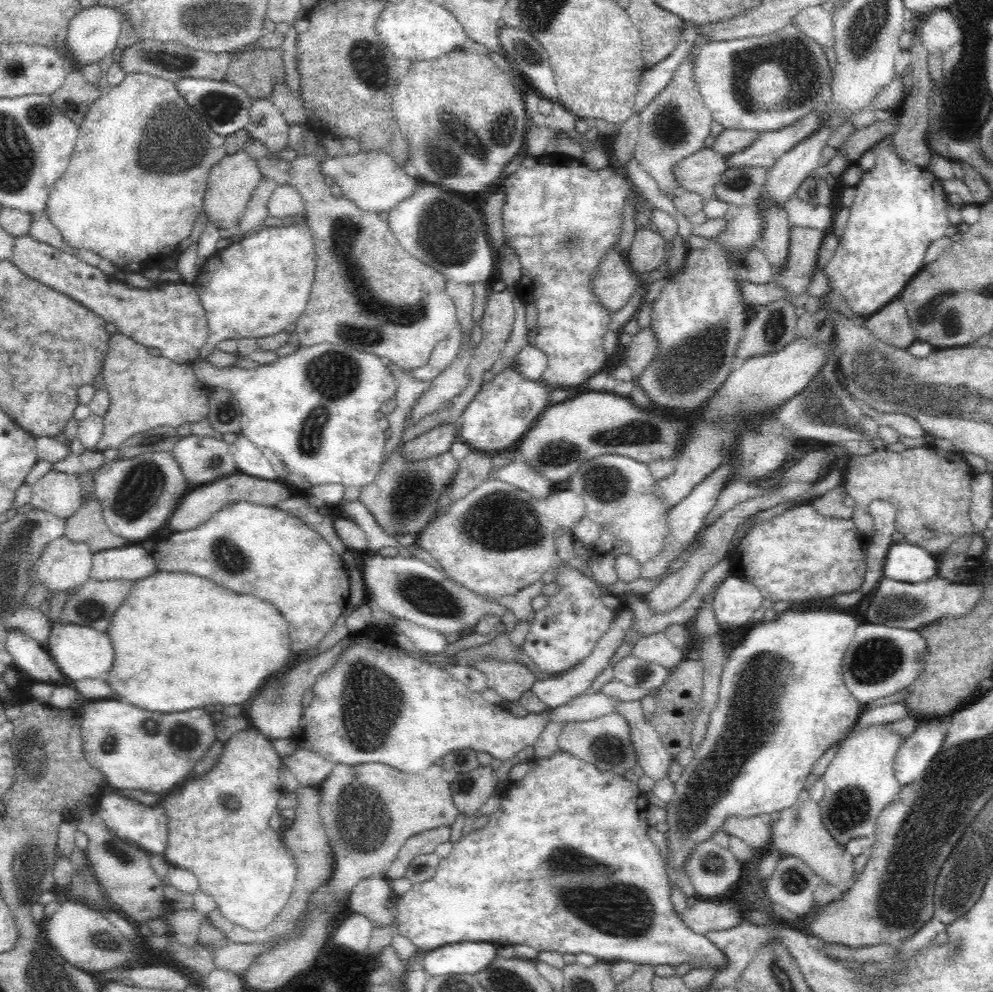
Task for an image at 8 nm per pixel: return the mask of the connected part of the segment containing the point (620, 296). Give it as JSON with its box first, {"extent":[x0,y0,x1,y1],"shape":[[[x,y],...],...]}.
{"extent":[592,244,640,313],"shape":[[[615,244],[612,250],[608,250],[592,280],[592,293],[598,295],[600,303],[610,313],[628,304],[640,284],[638,274],[628,267],[628,262],[624,257],[620,257],[614,247]]]}

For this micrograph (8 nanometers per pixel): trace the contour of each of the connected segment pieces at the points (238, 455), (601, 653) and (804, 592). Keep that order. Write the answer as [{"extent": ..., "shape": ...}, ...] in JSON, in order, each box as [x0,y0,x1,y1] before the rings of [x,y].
[{"extent":[229,434,278,480],"shape":[[[238,434],[236,441],[229,445],[229,451],[239,473],[264,480],[278,480],[263,452],[242,434]]]},{"extent":[531,609,634,709],"shape":[[[625,609],[620,612],[620,615],[612,620],[608,632],[598,640],[594,650],[586,658],[583,658],[576,666],[566,672],[562,672],[562,674],[558,674],[556,677],[549,676],[546,679],[537,680],[531,688],[534,694],[546,707],[554,709],[566,704],[570,699],[576,698],[576,696],[582,693],[590,692],[592,681],[608,666],[608,661],[613,652],[616,652],[616,649],[624,644],[623,638],[625,637],[625,632],[628,627],[632,627],[632,624],[634,624],[634,618],[631,610]]]},{"extent":[736,502,868,602],"shape":[[[808,502],[802,503],[751,528],[736,547],[742,554],[738,573],[772,602],[822,600],[861,586],[868,566],[868,540],[851,518],[824,516]]]}]

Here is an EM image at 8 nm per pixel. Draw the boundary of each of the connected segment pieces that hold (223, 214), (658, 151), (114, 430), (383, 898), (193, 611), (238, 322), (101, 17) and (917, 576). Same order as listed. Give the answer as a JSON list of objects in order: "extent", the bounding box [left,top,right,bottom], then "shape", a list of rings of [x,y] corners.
[{"extent":[204,149,264,229],"shape":[[[244,149],[221,158],[211,169],[204,196],[204,210],[208,220],[216,223],[219,229],[235,229],[240,217],[250,202],[254,189],[264,178],[258,169],[256,159],[250,157]]]},{"extent":[634,35,714,197],"shape":[[[700,35],[690,48],[678,70],[674,72],[669,84],[652,100],[652,103],[639,112],[638,140],[634,155],[644,171],[658,183],[658,189],[669,197],[684,194],[681,184],[673,173],[674,166],[684,157],[704,147],[704,139],[710,134],[710,122],[713,118],[710,109],[704,105],[704,100],[698,91],[694,76],[695,50],[704,43],[714,41],[708,35]]]},{"extent":[96,323,209,450],"shape":[[[106,323],[105,327],[110,337],[108,352],[101,368],[101,376],[105,382],[105,389],[110,395],[110,408],[103,416],[102,439],[96,450],[118,449],[128,438],[158,426],[172,426],[186,431],[190,425],[209,416],[209,387],[197,379],[190,363],[180,364],[162,355],[152,356],[144,345],[118,333],[115,324]]]},{"extent":[347,875,395,927],"shape":[[[372,875],[351,890],[347,897],[347,906],[350,912],[366,916],[373,927],[388,927],[395,923],[388,907],[388,900],[392,896],[390,882],[382,875]]]},{"extent":[106,571,294,714],"shape":[[[157,571],[134,581],[134,588],[110,618],[106,632],[114,656],[107,682],[114,694],[128,698],[144,710],[172,714],[194,708],[244,705],[261,690],[270,676],[294,665],[288,623],[274,606],[256,596],[236,594],[200,576],[184,572]]]},{"extent":[192,223,315,360],"shape":[[[292,223],[282,228],[266,227],[252,236],[246,236],[238,243],[230,243],[227,247],[217,250],[200,266],[198,276],[192,283],[198,291],[208,319],[208,336],[199,350],[199,356],[208,360],[220,341],[270,336],[288,328],[288,324],[295,323],[307,305],[314,284],[315,266],[314,239],[307,223]]]},{"extent":[64,5,123,70],"shape":[[[94,5],[80,9],[77,16],[69,22],[64,40],[69,56],[77,63],[77,70],[83,66],[101,61],[106,55],[117,52],[116,41],[121,34],[123,20],[114,7]]]},{"extent":[883,542,939,584],"shape":[[[895,542],[886,555],[883,577],[916,584],[931,580],[938,568],[939,559],[936,554],[915,544]]]}]

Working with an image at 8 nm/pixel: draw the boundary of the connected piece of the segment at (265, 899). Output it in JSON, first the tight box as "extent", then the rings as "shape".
{"extent":[158,727,296,931],"shape":[[[255,727],[235,732],[223,746],[216,764],[204,775],[194,775],[179,787],[167,793],[158,804],[167,816],[168,842],[164,856],[170,865],[189,870],[196,876],[199,889],[211,896],[220,914],[246,930],[258,931],[274,922],[278,912],[286,906],[294,882],[296,863],[286,852],[282,832],[268,825],[284,789],[278,783],[280,758],[272,740]]]}

